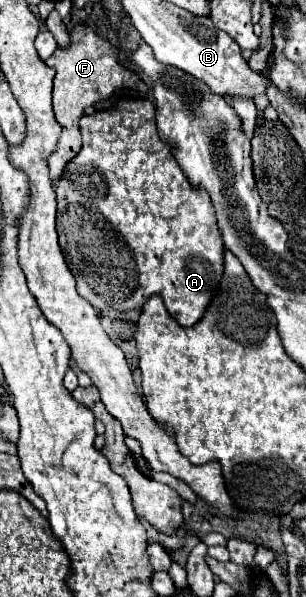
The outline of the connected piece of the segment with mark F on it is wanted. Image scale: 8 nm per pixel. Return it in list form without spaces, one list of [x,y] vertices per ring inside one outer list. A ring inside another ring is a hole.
[[[76,25],[70,33],[72,45],[66,49],[56,49],[54,57],[46,59],[46,65],[56,69],[54,77],[54,93],[52,93],[52,105],[54,105],[54,115],[56,121],[62,125],[62,135],[56,153],[52,153],[48,167],[50,167],[50,181],[52,185],[58,185],[62,179],[62,173],[66,165],[78,155],[82,149],[80,141],[80,117],[84,115],[84,109],[90,105],[96,105],[98,101],[110,99],[116,91],[123,89],[135,89],[143,93],[147,92],[147,87],[142,82],[132,85],[126,77],[132,77],[128,69],[124,69],[114,53],[114,47],[92,27],[86,25]]]

